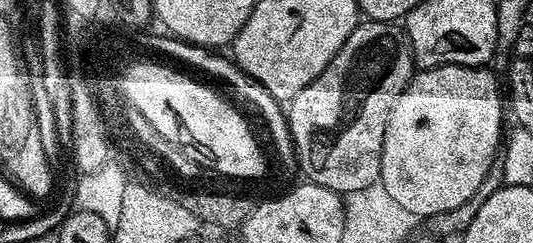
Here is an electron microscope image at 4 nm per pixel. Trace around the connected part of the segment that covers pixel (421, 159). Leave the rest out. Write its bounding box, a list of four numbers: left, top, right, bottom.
[380,64,507,218]

